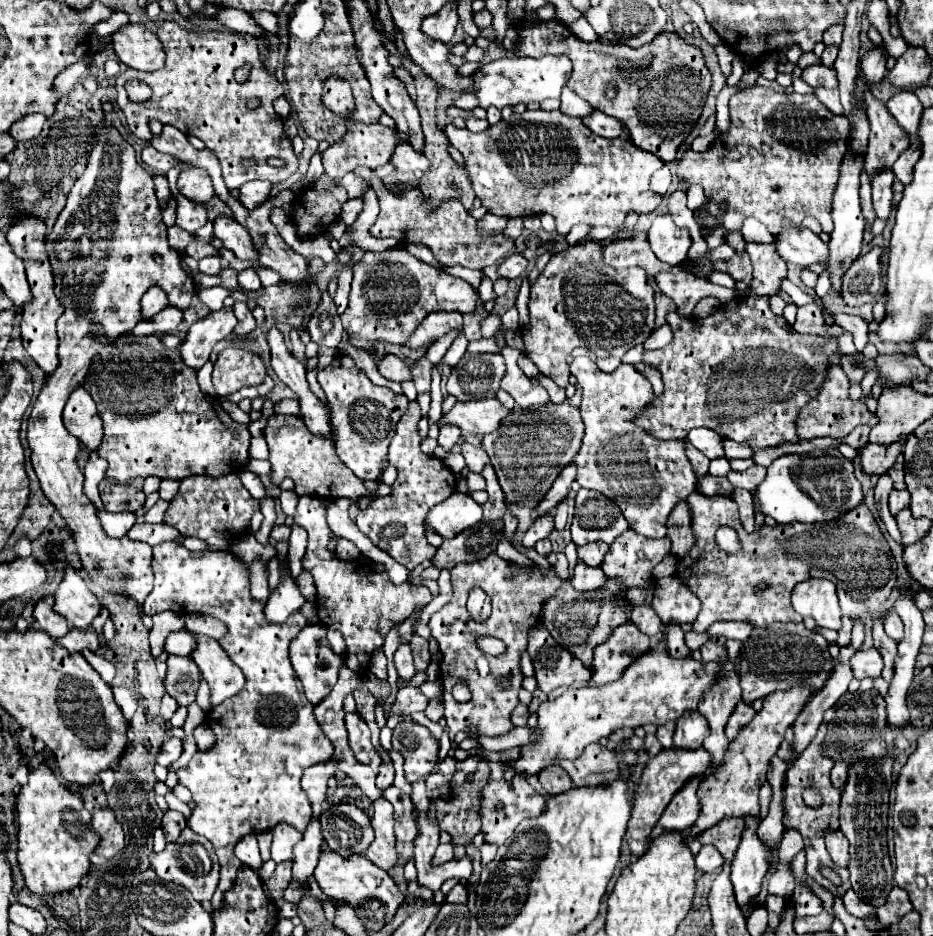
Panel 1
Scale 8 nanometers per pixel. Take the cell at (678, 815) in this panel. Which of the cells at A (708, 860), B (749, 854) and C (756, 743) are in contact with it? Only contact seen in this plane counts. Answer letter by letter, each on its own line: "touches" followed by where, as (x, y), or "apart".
A: apart
B: apart
C: touches (699, 807)

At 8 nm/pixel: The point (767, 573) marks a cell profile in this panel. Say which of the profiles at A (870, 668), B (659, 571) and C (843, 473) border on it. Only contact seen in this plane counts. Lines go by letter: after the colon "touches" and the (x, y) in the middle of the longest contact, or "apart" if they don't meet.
A: touches (881, 658)
B: touches (676, 566)
C: touches (820, 522)

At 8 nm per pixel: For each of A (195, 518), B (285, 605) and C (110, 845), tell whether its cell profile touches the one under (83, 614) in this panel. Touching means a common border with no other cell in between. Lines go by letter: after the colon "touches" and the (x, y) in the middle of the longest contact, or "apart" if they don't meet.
A: apart
B: apart
C: apart

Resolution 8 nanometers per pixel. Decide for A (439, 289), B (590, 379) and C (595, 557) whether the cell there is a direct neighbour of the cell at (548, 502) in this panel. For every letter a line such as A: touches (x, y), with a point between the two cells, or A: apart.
A: apart
B: touches (575, 470)
C: apart

